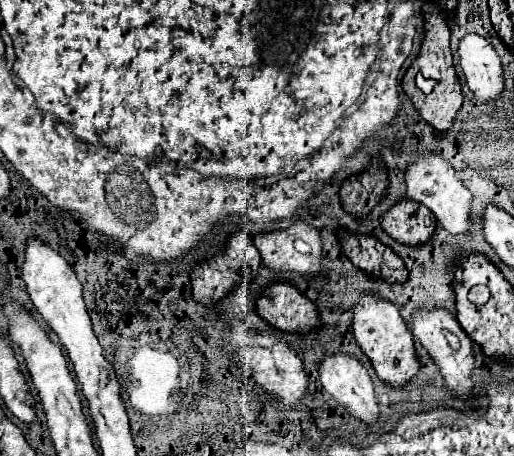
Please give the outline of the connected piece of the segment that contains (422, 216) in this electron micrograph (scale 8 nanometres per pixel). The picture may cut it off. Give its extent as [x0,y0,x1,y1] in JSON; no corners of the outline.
[382,200,438,246]

